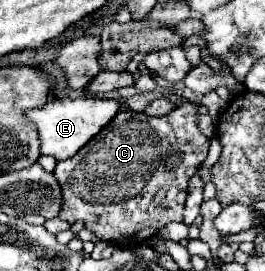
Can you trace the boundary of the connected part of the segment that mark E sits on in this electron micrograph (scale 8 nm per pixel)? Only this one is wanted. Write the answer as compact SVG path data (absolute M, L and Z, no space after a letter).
M77 97L77 99L49 99L45 107L41 109L29 109L25 111L27 119L33 121L39 129L39 139L41 139L41 153L51 155L57 161L69 159L77 155L93 135L101 131L107 123L113 121L117 111L121 109L121 103L117 99L99 99L99 97Z

